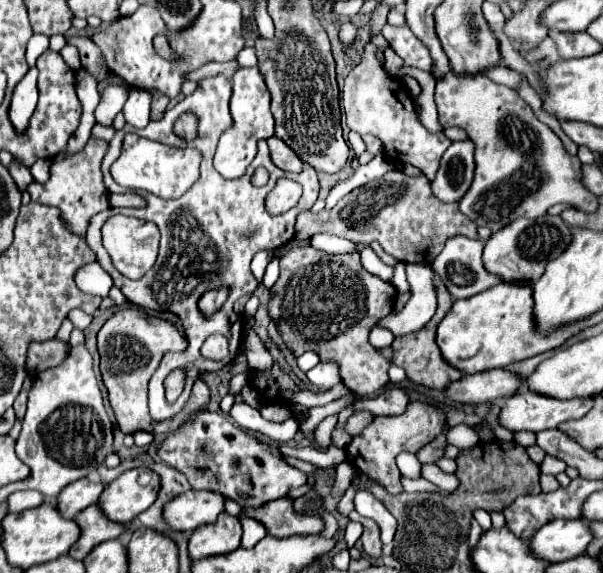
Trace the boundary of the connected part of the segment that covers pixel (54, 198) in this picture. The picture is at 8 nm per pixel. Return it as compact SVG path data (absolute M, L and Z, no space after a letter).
M92 138L86 142L86 146L76 154L56 154L50 164L50 180L46 184L32 182L26 190L30 192L32 200L44 206L56 206L64 214L64 222L68 222L70 230L76 230L76 234L86 234L88 222L94 214L108 210L108 190L102 180L102 158L108 152L108 142Z

